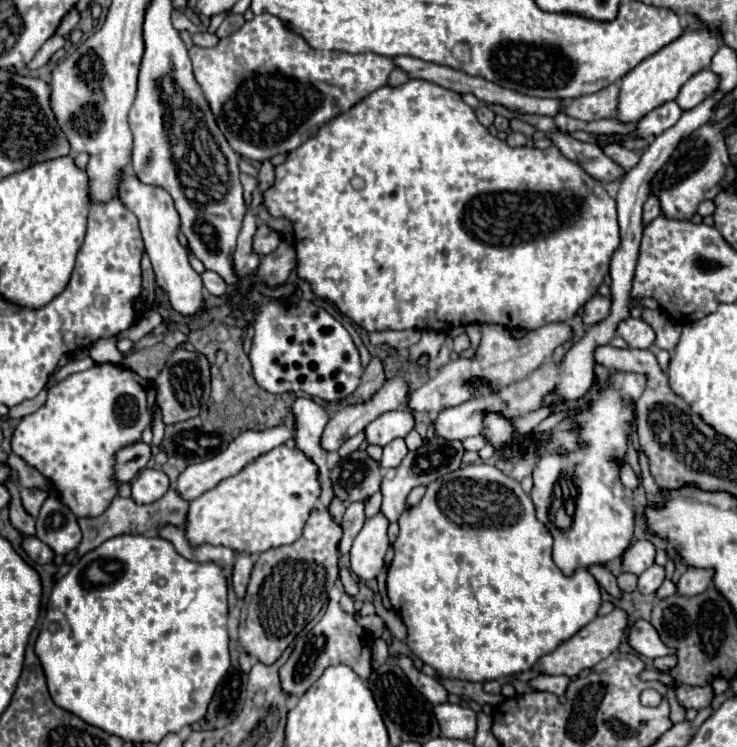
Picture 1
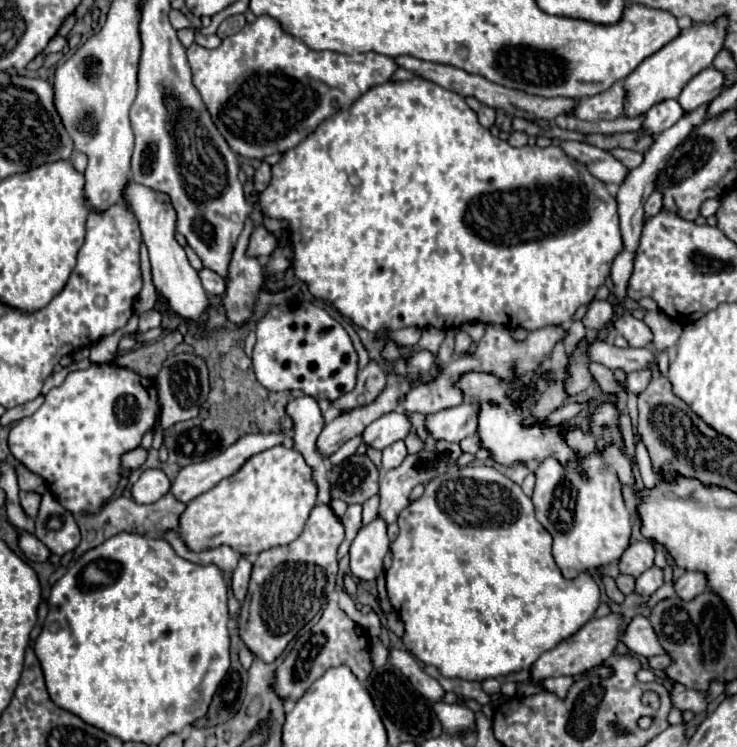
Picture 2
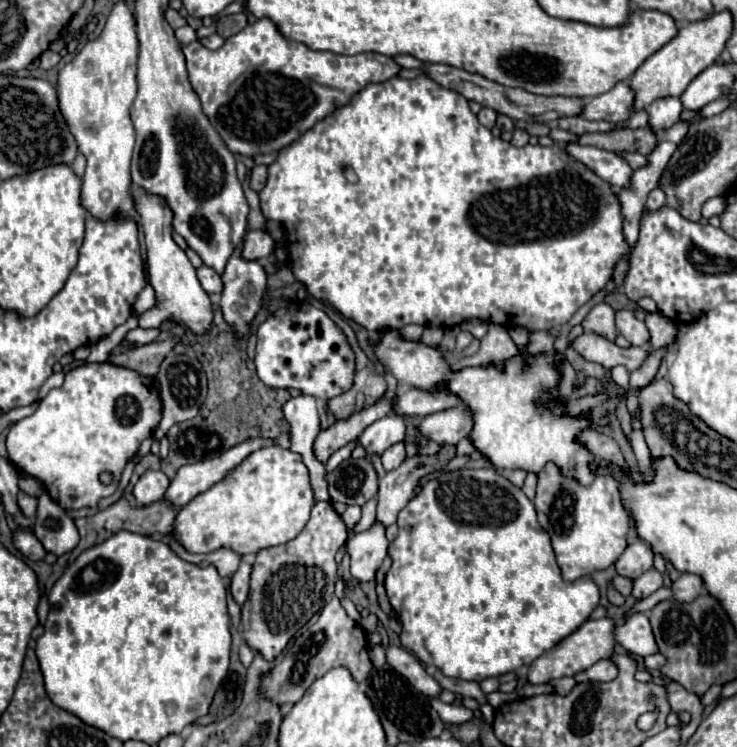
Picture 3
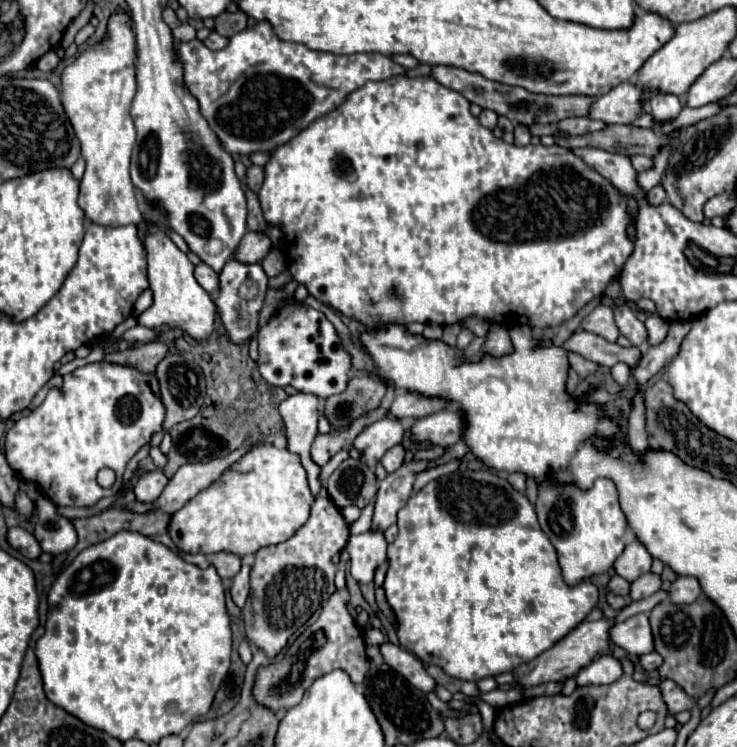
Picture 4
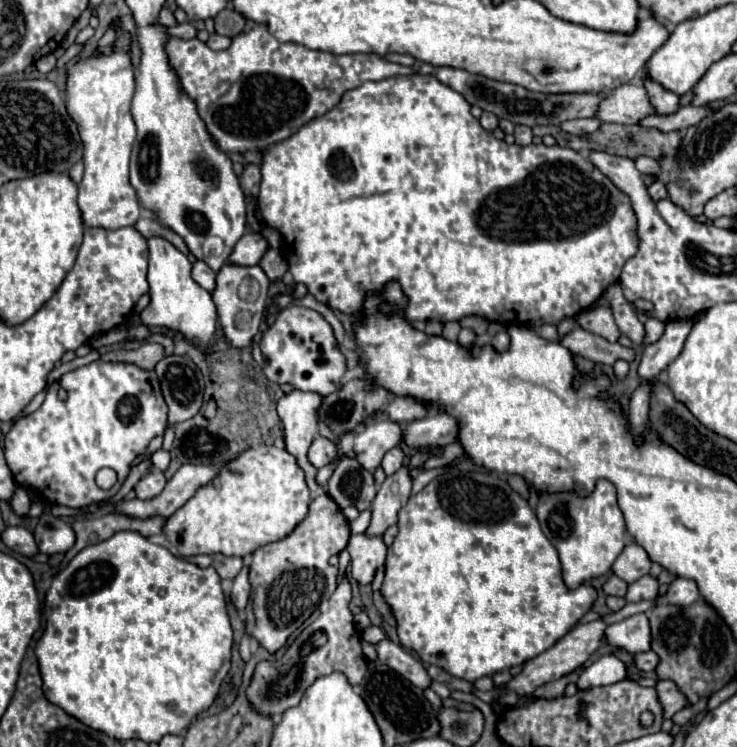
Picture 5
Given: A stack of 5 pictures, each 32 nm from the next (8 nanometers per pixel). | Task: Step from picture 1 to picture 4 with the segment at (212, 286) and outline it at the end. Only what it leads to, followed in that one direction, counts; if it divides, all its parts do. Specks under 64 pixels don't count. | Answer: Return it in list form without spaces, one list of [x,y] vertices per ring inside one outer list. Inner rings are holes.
[[[204,262],[196,266],[196,280],[198,280],[198,284],[200,284],[206,292],[210,292],[210,294],[220,288],[218,274],[216,274],[212,268],[208,268]]]

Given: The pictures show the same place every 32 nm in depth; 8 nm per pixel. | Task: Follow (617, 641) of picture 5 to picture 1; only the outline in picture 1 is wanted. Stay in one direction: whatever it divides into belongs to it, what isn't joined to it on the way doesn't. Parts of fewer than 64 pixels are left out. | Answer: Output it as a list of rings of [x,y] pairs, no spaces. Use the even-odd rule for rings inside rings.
[[[640,620],[640,622],[634,624],[634,628],[630,632],[630,646],[638,654],[648,656],[648,658],[660,658],[660,656],[668,656],[668,654],[676,652],[674,648],[666,646],[660,640],[656,628],[650,622],[644,622],[644,620]]]

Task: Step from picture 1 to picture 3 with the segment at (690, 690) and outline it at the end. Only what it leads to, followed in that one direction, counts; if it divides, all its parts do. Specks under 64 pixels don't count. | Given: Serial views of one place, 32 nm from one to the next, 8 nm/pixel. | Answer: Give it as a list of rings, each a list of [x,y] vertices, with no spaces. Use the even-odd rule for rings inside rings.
[[[668,682],[666,690],[668,690],[668,700],[670,700],[672,710],[692,712],[692,728],[696,728],[700,722],[700,716],[704,712],[704,704],[700,702],[700,696],[694,692],[688,692],[684,686],[680,686],[676,682]]]

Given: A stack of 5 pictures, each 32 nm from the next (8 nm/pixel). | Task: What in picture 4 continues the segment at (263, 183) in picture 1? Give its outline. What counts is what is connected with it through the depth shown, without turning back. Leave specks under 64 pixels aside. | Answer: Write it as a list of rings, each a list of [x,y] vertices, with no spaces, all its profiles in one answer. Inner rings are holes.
[[[250,166],[246,172],[246,182],[248,182],[250,190],[258,192],[262,188],[262,182],[264,182],[264,168],[262,166]]]

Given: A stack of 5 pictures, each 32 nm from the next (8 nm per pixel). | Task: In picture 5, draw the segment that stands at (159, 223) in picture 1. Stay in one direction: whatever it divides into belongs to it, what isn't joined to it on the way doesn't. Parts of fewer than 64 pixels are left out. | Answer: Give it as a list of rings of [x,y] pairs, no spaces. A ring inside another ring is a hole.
[[[160,236],[148,238],[148,284],[150,284],[150,304],[140,312],[140,322],[144,326],[168,326],[182,332],[196,346],[206,348],[216,332],[216,306],[210,292],[198,286],[190,272],[190,260],[168,240]]]

